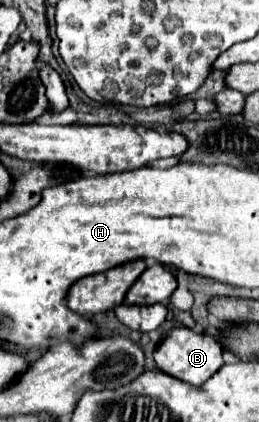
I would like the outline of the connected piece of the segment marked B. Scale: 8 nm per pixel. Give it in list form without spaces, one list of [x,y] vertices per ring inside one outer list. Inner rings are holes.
[[[176,326],[166,332],[162,346],[158,344],[158,348],[154,350],[154,360],[162,372],[176,376],[192,386],[204,384],[204,380],[208,380],[224,364],[222,346],[216,342],[214,336],[210,336],[208,332],[196,332],[196,330],[184,328],[184,326]]]

